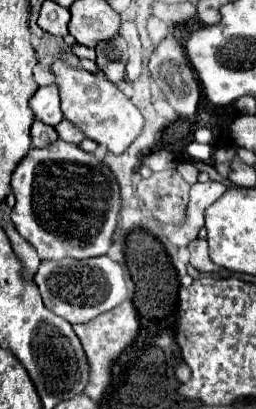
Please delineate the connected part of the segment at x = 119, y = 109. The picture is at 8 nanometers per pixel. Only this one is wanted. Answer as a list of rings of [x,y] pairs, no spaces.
[[[55,60],[51,66],[55,84],[61,94],[61,110],[65,120],[75,124],[87,138],[103,144],[113,154],[123,154],[143,130],[143,116],[135,104],[101,74],[91,74],[83,68],[69,68],[65,60]]]

